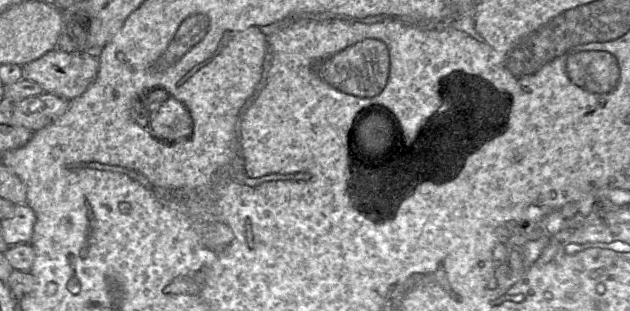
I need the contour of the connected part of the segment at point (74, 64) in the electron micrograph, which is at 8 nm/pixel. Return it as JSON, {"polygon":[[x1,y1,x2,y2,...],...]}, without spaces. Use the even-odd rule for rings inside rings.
{"polygon":[[53,49,34,61,23,65,22,78,36,82,44,92,71,101,81,96,95,80,99,69,98,51,67,53]]}

